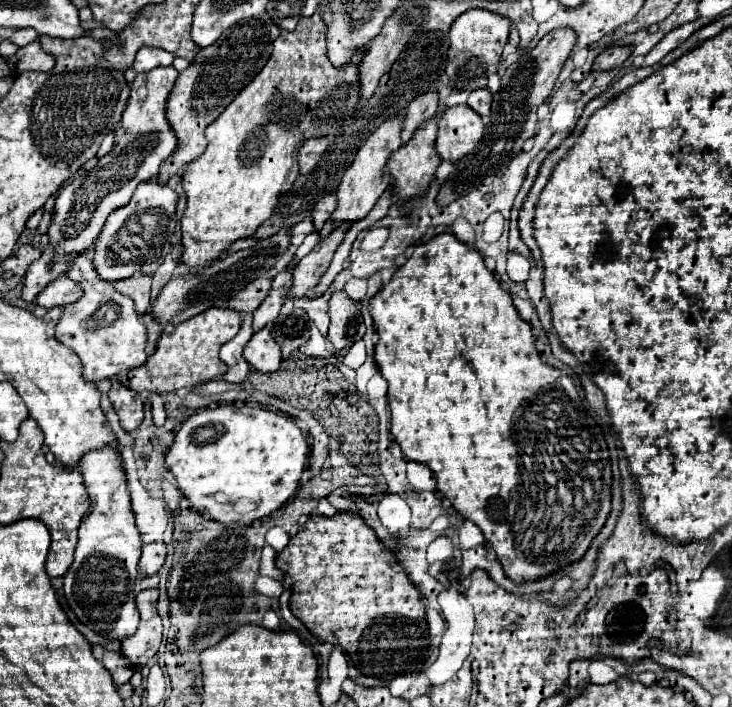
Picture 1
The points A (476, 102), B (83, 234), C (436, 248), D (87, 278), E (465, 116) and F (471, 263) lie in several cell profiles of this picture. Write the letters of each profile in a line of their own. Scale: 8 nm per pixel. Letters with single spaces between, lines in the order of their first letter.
A
B
C F
D
E

